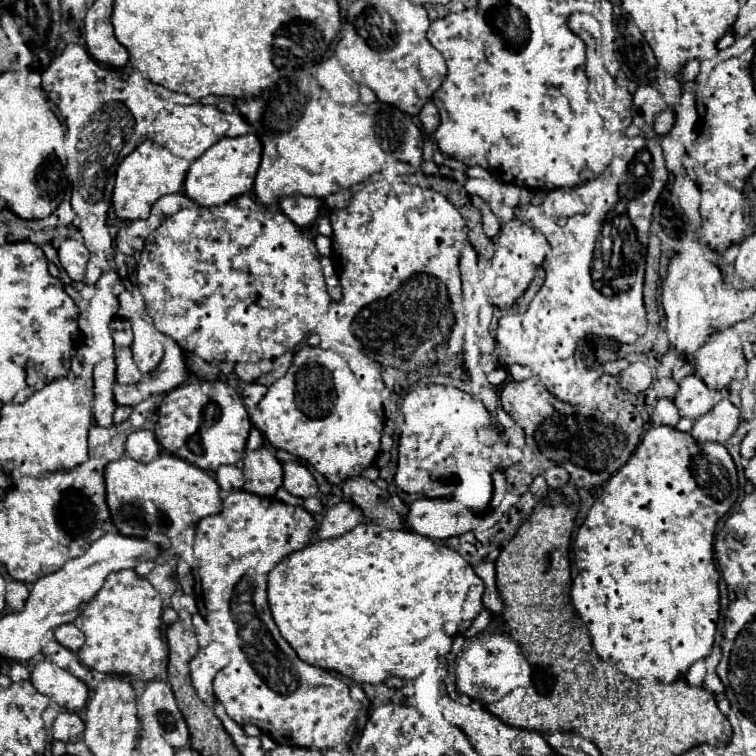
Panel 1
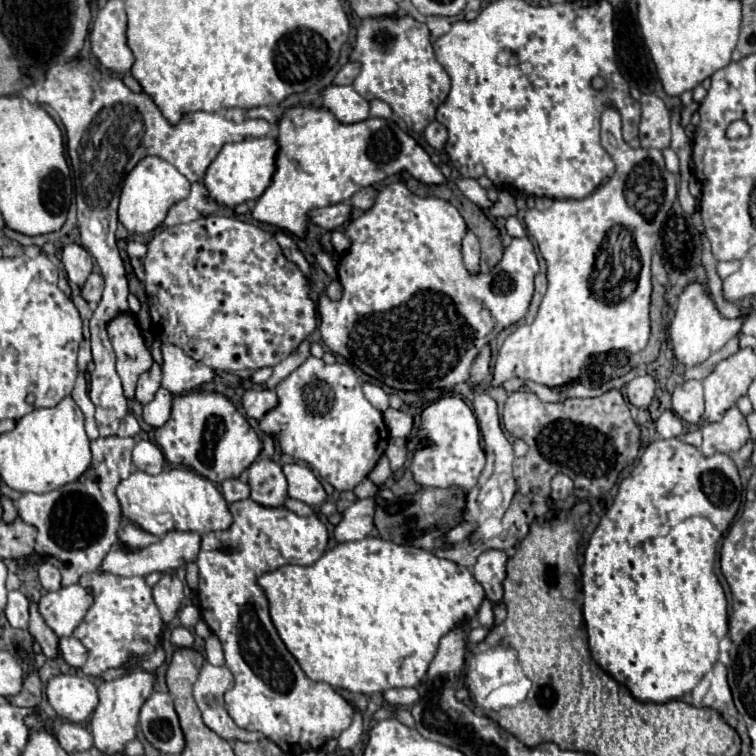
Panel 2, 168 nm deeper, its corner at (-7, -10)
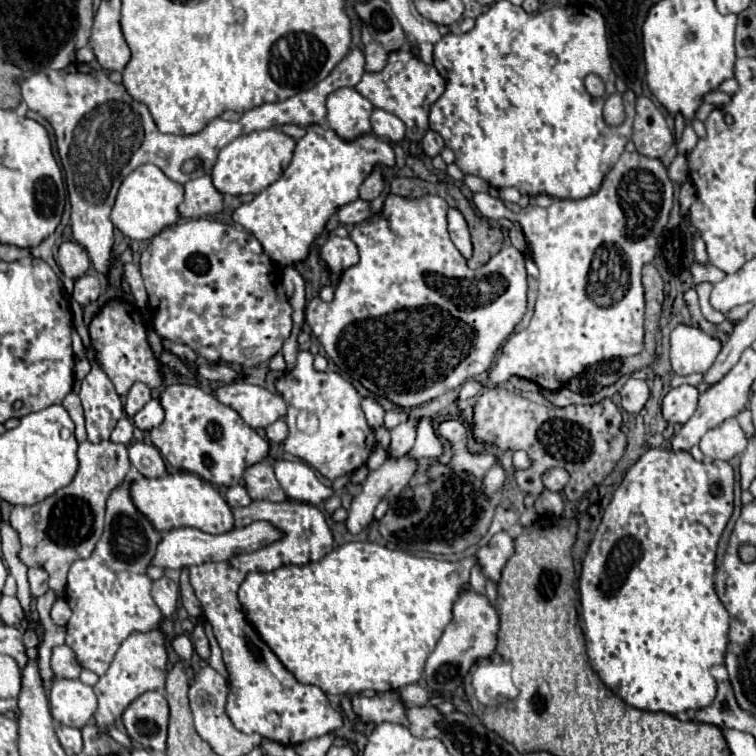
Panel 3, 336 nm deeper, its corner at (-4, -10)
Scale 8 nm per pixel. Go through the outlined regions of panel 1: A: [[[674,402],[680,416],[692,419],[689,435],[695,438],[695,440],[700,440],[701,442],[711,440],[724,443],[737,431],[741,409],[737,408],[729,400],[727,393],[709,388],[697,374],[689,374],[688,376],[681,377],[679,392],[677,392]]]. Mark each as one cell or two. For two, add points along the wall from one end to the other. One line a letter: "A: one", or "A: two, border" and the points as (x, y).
A: two, border (723, 393), (721, 399), (707, 411), (692, 419)

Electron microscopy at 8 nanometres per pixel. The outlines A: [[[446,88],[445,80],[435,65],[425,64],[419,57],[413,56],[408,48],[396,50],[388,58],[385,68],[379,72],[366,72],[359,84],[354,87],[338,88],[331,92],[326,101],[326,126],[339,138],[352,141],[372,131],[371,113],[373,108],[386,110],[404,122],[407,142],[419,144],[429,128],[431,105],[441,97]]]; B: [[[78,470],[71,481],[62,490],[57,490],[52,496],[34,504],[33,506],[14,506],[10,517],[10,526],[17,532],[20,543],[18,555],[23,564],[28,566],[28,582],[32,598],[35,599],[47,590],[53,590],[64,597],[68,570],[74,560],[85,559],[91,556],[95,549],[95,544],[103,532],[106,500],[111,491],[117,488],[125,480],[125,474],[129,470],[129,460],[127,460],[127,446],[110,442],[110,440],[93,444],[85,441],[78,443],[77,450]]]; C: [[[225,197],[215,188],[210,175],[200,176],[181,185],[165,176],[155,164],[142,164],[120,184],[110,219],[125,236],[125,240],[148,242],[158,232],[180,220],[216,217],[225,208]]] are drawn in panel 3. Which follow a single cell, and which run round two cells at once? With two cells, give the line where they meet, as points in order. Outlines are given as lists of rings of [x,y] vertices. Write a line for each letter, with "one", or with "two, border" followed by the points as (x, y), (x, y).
A: two, border (354, 86), (369, 100), (373, 107)
B: two, border (28, 567), (41, 567), (47, 574), (47, 584), (50, 588)
C: two, border (184, 185), (182, 202), (177, 207), (181, 219)

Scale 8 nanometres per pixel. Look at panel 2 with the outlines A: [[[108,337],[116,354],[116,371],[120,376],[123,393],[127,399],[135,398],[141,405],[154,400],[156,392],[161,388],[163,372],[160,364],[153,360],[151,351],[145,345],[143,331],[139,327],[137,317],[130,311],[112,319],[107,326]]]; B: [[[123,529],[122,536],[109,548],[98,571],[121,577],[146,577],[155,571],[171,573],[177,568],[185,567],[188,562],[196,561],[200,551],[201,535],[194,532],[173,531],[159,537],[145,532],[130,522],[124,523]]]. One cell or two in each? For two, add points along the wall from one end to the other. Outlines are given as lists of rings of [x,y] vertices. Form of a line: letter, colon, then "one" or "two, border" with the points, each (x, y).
A: two, border (154, 360), (137, 378), (134, 391), (135, 397)
B: two, border (161, 537), (158, 541), (149, 545), (134, 548), (128, 547), (119, 540)

